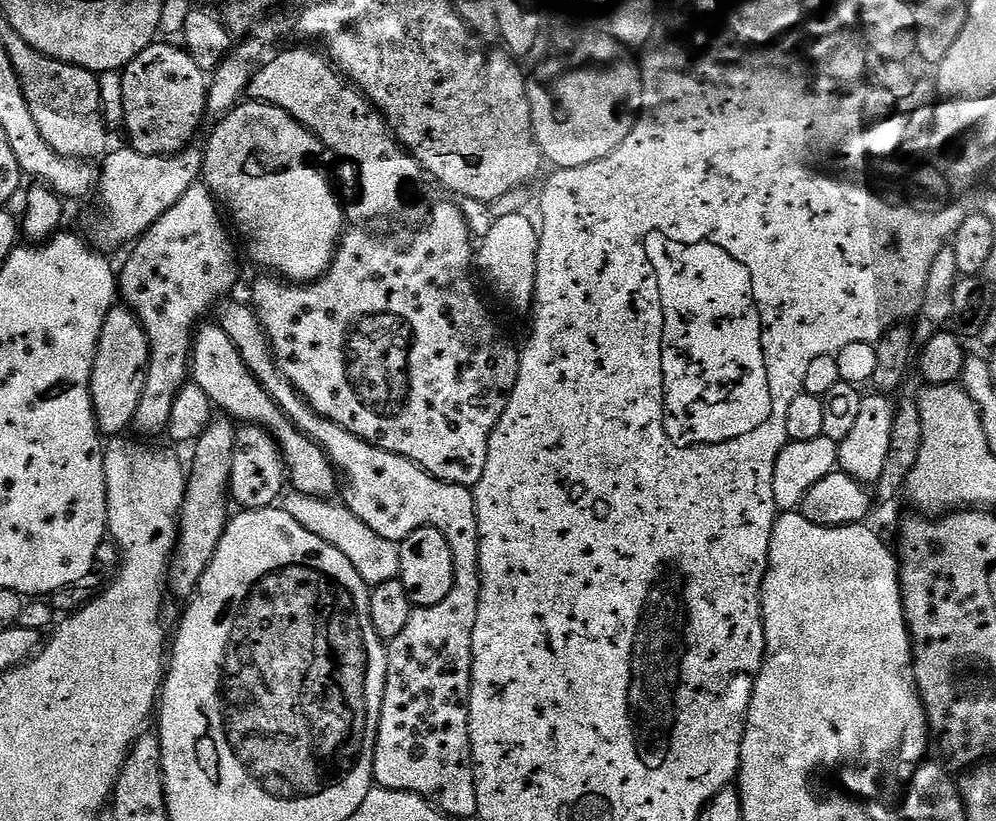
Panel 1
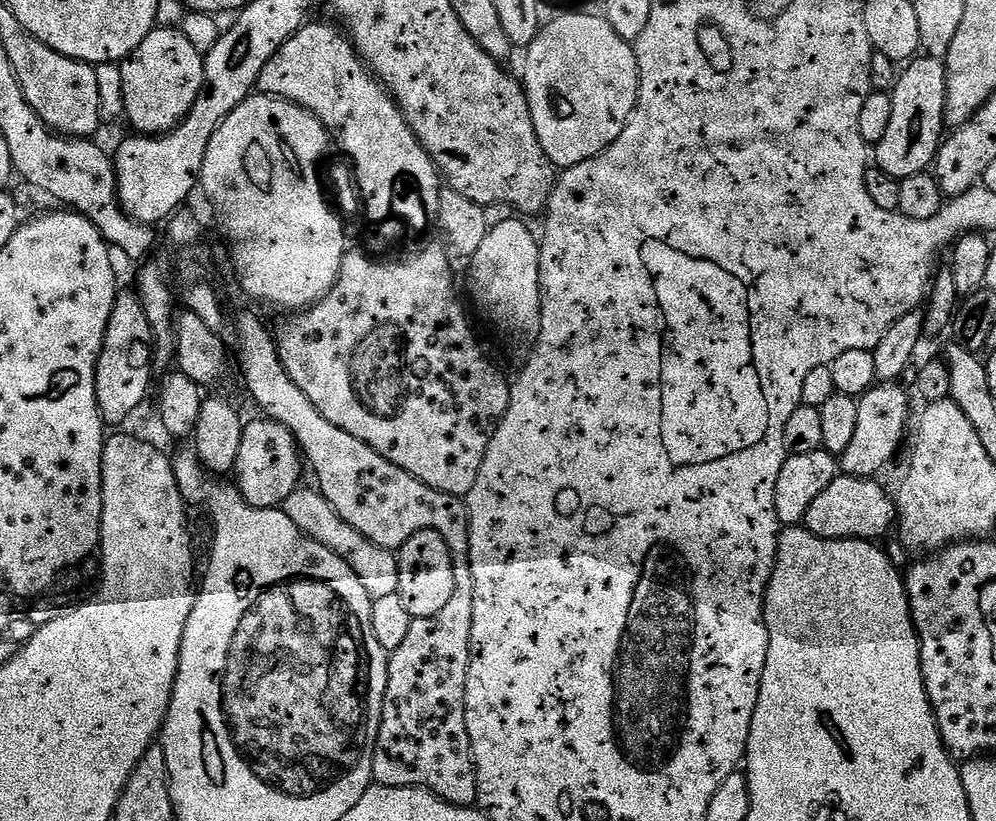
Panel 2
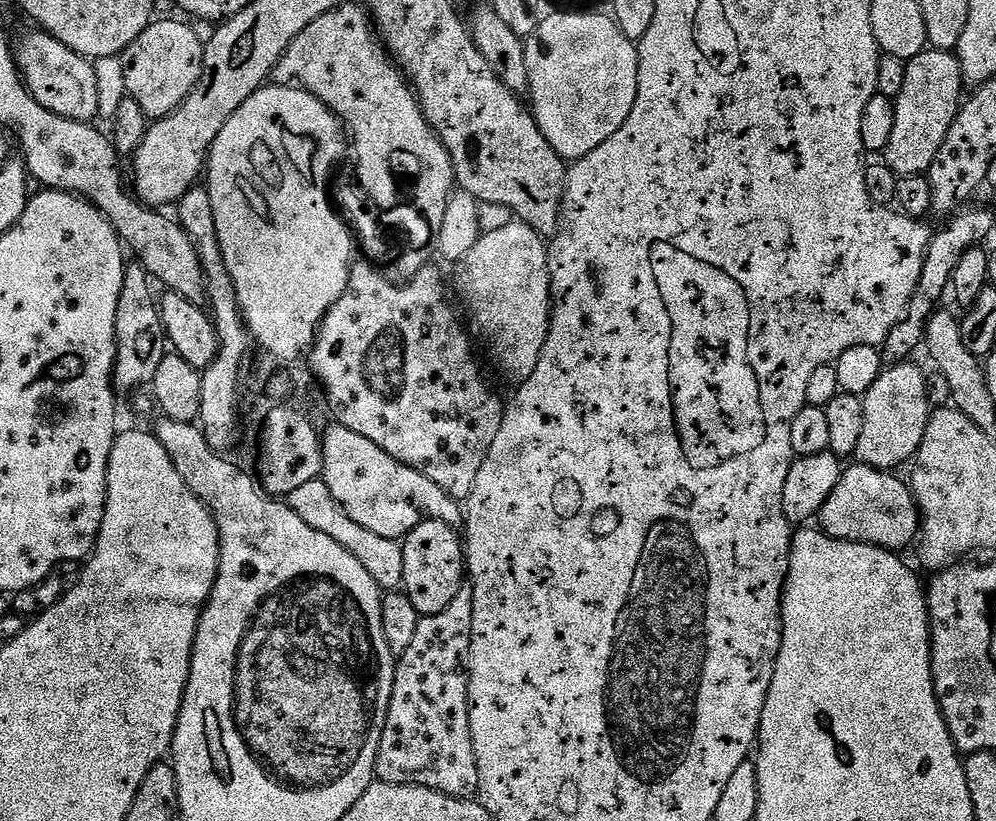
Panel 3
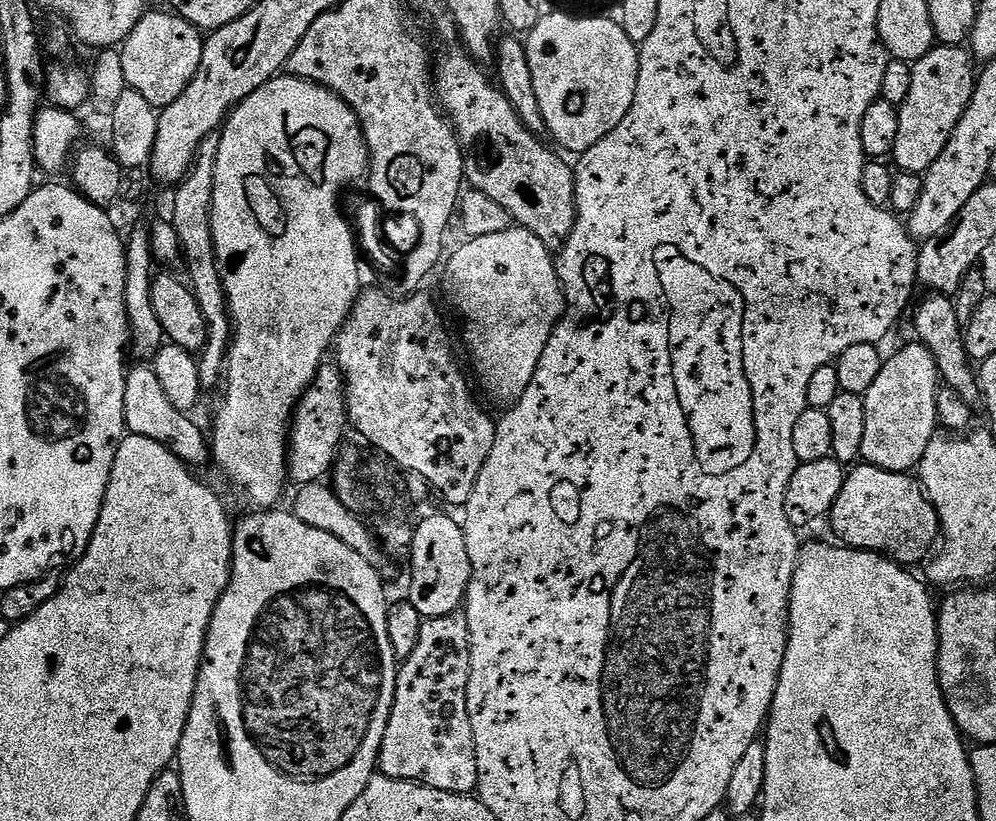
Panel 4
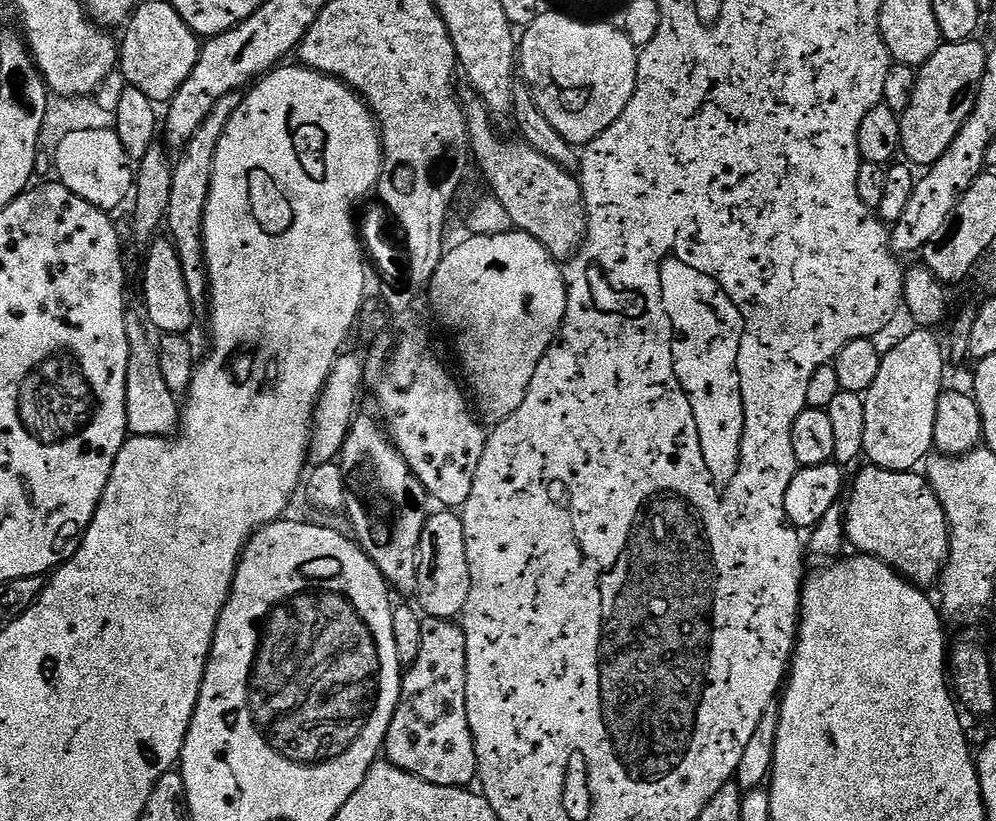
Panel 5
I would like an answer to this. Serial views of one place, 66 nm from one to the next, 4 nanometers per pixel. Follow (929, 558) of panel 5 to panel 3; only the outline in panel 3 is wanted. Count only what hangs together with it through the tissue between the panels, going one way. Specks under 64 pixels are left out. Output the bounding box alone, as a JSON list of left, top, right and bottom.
[818,462,922,553]

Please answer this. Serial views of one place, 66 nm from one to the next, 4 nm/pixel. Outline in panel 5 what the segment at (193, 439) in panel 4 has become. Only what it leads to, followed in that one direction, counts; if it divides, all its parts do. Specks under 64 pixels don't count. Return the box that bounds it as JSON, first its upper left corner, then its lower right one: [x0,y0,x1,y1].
[126,319,182,437]

